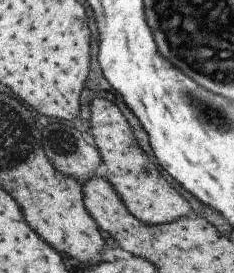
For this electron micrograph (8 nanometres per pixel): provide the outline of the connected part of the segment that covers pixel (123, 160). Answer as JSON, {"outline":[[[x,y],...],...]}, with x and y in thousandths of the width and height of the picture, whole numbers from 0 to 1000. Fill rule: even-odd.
{"outline":[[[402,359],[385,374],[380,403],[380,487],[410,527],[432,597],[453,608],[444,652],[500,703],[547,777],[628,824],[786,799],[803,784],[803,740],[675,634],[658,593],[590,535],[504,396],[444,359]]]}

